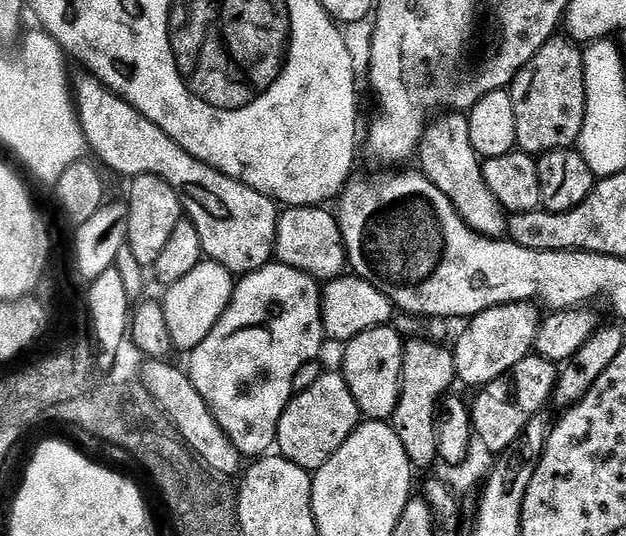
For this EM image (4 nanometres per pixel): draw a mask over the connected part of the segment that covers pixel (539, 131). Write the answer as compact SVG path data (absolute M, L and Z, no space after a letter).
M556 34L537 50L533 59L523 67L509 85L513 102L513 118L517 118L518 151L530 154L556 152L562 148L574 149L579 142L585 116L585 70L583 69L584 49L563 34Z

